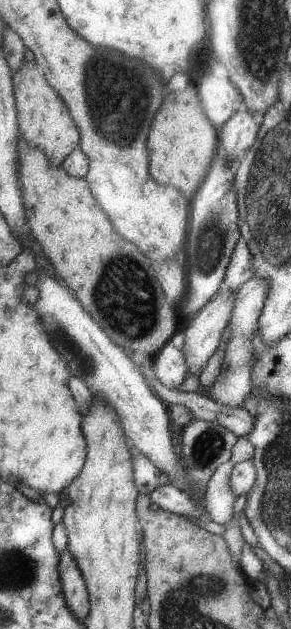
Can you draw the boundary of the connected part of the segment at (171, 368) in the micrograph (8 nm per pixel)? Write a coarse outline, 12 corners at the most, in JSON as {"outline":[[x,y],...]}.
{"outline":[[166,342],[152,357],[156,378],[170,389],[186,380],[184,354]]}

